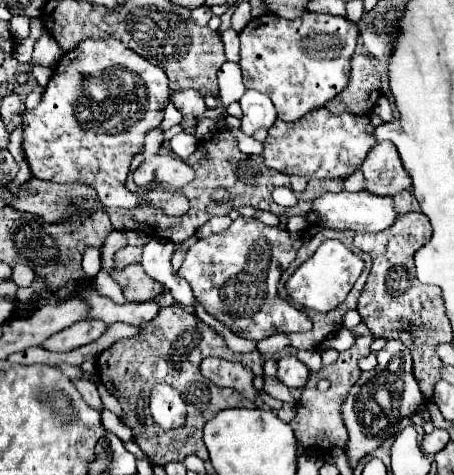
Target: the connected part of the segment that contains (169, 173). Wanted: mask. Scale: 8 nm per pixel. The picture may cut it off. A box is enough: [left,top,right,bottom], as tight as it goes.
[135,128,193,188]

